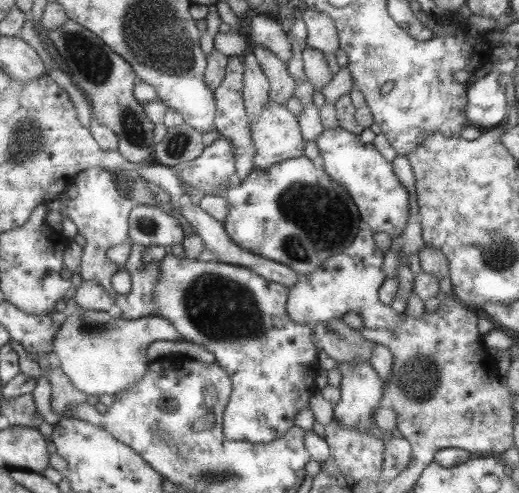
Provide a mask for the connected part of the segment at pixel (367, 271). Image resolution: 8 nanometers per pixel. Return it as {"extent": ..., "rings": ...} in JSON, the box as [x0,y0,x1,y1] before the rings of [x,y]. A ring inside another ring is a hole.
{"extent":[288,226,406,329],"rings":[[[363,226],[345,252],[328,257],[324,265],[313,273],[300,274],[300,284],[291,287],[288,301],[290,316],[296,322],[316,327],[320,322],[343,318],[348,311],[356,311],[368,329],[396,328],[406,314],[398,314],[380,300],[379,290],[387,279],[383,271],[384,261],[386,253],[376,247],[371,229]]]}

